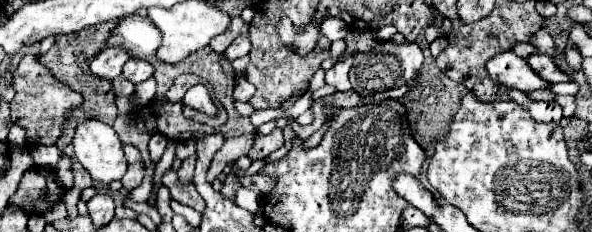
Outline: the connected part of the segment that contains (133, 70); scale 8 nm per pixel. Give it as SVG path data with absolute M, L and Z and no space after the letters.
M128 60L124 64L122 76L126 80L130 80L132 84L140 84L140 82L148 80L152 76L152 72L154 72L154 68L148 62L144 62L144 60Z

